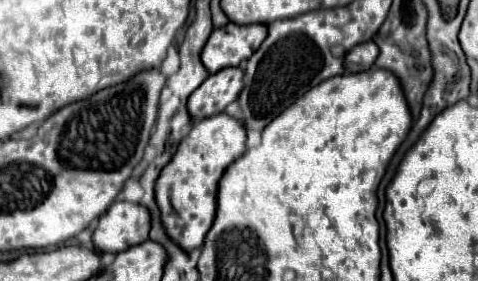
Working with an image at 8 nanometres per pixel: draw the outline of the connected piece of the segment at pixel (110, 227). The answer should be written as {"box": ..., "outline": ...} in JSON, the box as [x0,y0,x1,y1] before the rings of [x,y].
{"box":[92,201,150,255],"outline":[[[116,201],[98,219],[98,227],[92,231],[94,251],[100,255],[122,253],[148,239],[150,215],[142,205]]]}

